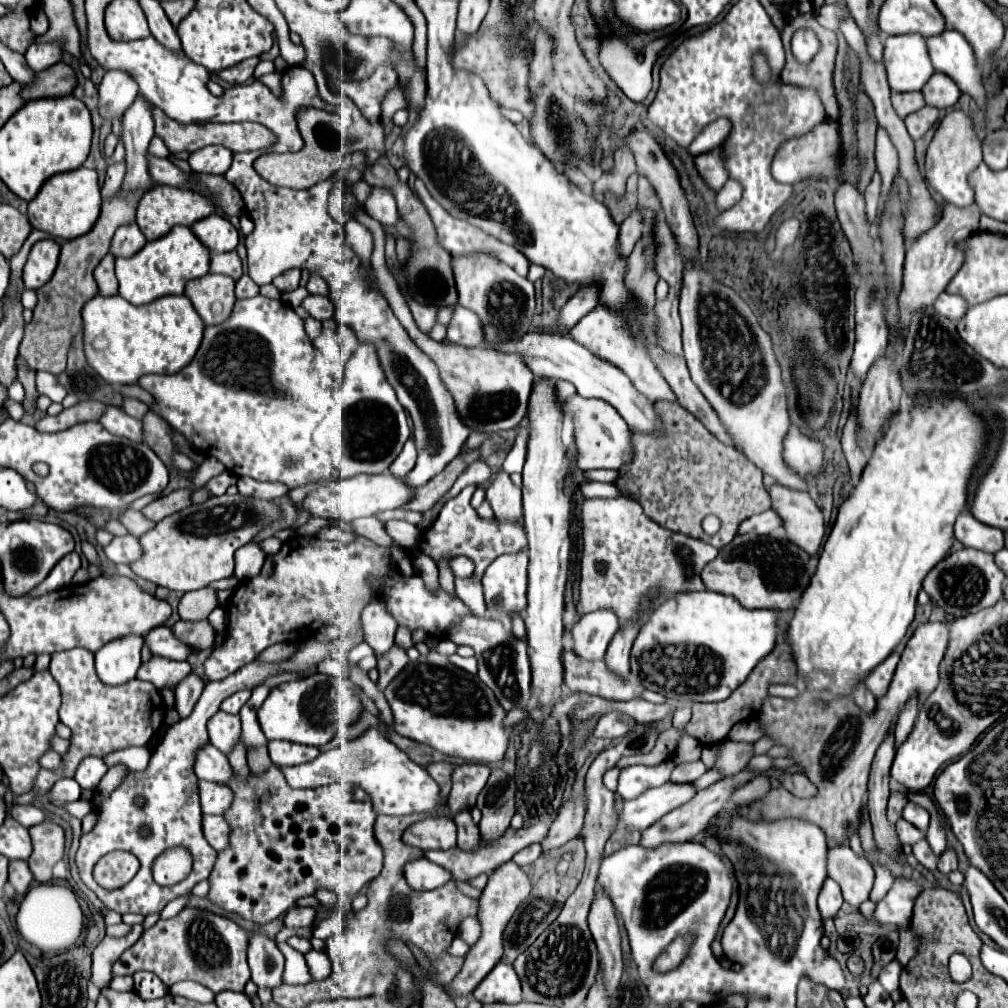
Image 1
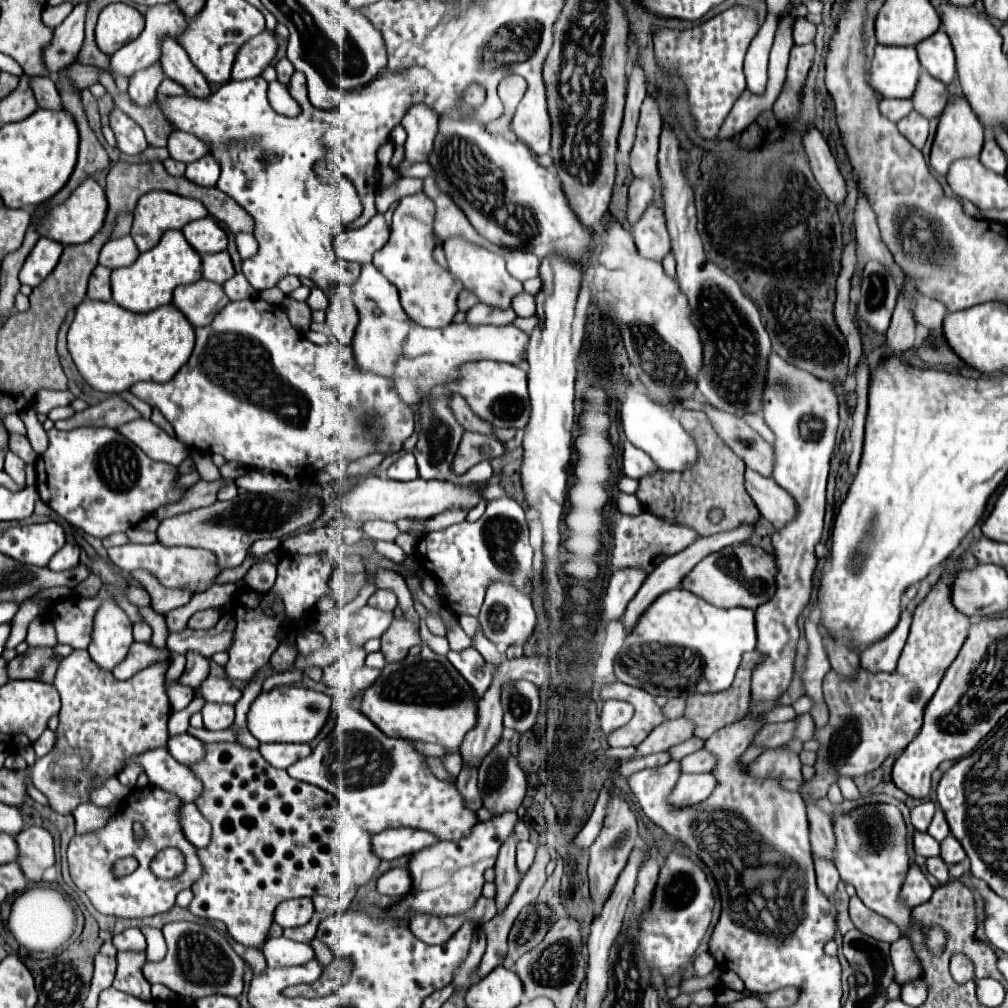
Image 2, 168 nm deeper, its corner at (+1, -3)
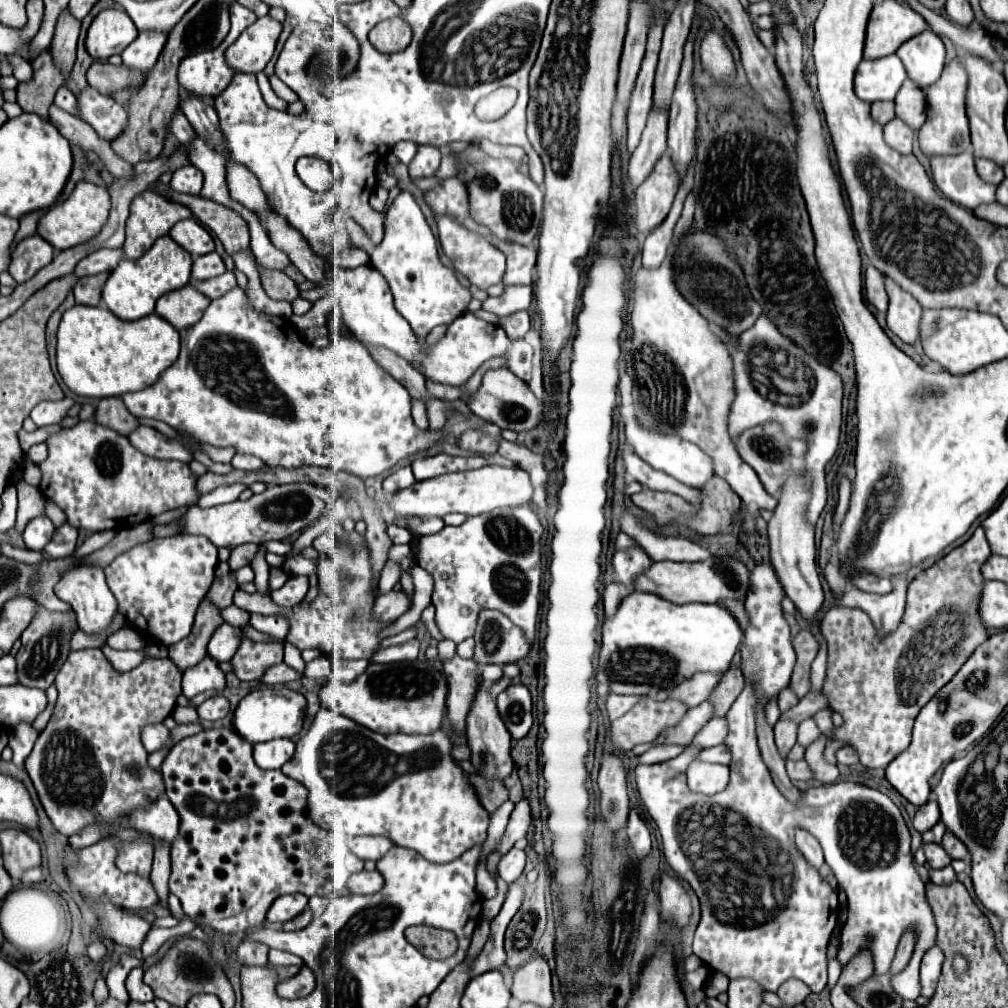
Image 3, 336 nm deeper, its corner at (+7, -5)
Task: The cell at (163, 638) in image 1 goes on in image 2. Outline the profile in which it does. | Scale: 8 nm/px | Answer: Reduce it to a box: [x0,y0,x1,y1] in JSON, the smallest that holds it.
[167,615,235,657]

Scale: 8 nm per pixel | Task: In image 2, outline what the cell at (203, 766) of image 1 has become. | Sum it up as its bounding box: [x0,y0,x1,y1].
[167,733,203,765]

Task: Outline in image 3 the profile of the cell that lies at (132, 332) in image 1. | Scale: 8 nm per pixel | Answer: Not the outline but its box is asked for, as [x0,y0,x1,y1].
[57,305,179,399]

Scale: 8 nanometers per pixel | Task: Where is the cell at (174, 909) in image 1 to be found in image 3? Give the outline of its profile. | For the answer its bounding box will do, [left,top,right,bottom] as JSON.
[125,967,155,1001]

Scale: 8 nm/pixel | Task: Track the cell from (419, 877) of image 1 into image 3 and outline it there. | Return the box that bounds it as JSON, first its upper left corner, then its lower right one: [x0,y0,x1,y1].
[347,871,385,895]

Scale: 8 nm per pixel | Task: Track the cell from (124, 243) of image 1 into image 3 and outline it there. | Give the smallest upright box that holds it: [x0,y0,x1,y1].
[75,249,123,277]

